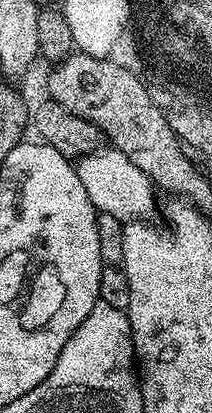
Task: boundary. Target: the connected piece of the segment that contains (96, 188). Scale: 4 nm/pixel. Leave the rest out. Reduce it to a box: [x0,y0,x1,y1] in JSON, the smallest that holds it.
[75,148,157,220]

